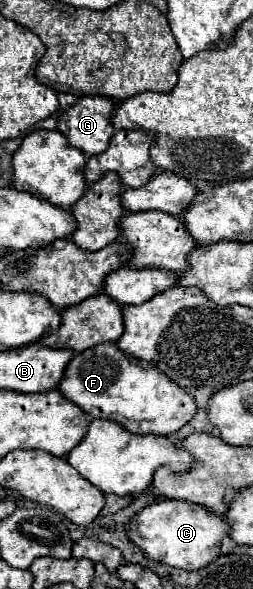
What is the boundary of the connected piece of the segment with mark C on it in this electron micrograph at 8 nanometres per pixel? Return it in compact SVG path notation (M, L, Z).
M161 500L141 510L125 526L131 542L135 542L151 560L165 562L173 568L201 570L219 558L223 538L231 534L231 526L225 518L213 514L201 504L185 500Z

